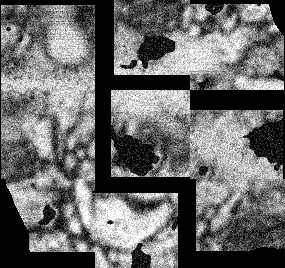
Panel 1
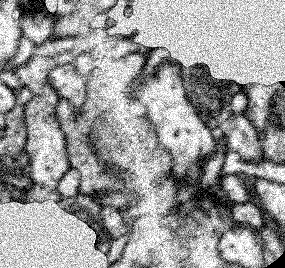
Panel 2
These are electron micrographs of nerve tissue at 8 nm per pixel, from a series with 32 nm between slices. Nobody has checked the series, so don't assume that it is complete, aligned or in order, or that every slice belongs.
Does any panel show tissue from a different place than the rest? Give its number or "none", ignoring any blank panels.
none

